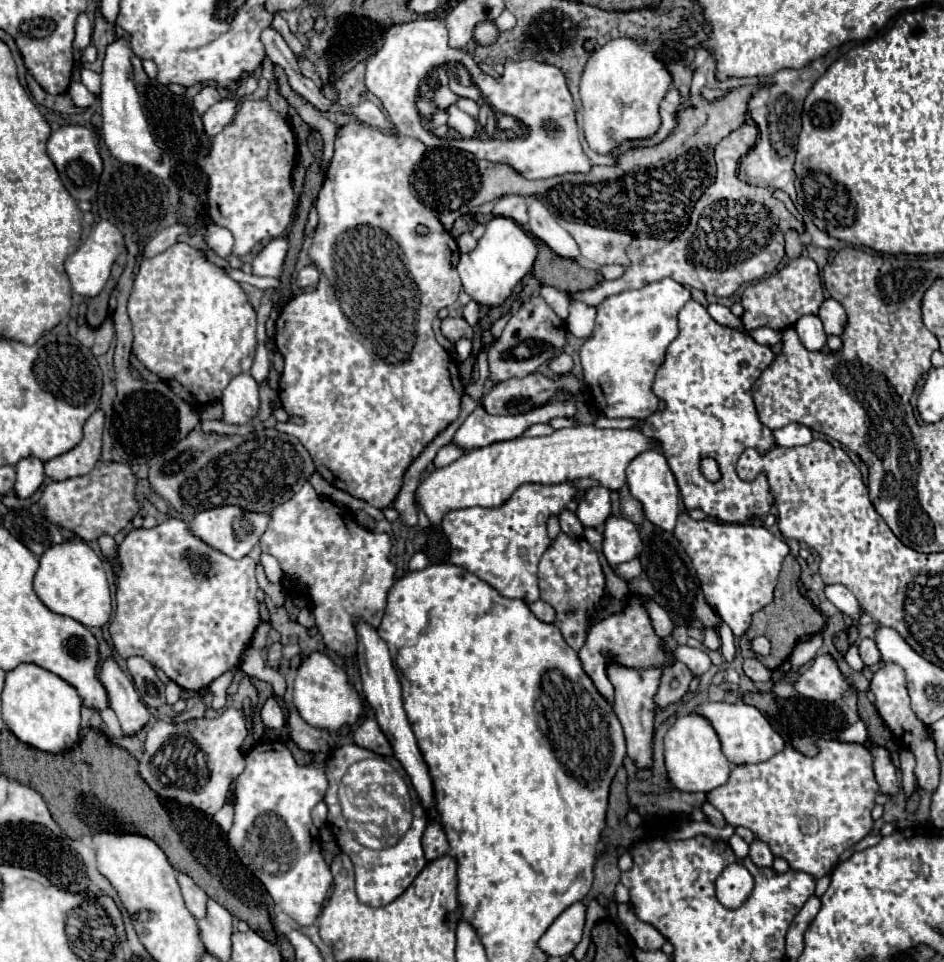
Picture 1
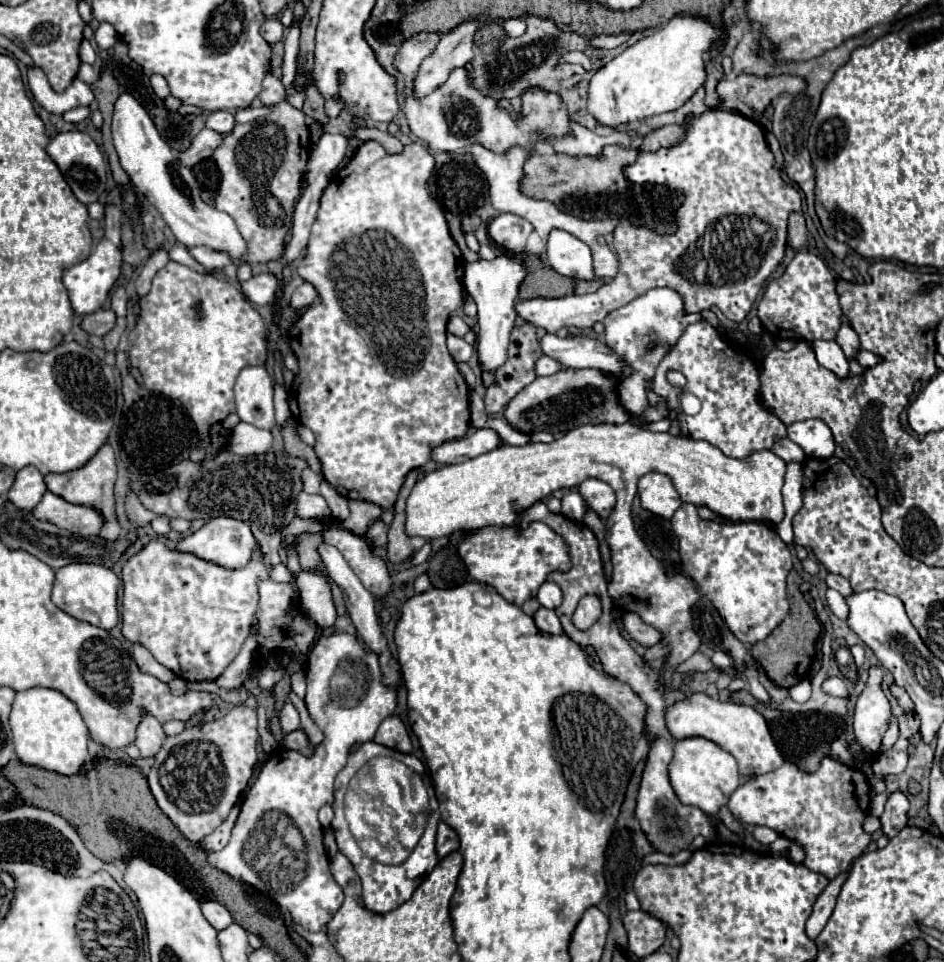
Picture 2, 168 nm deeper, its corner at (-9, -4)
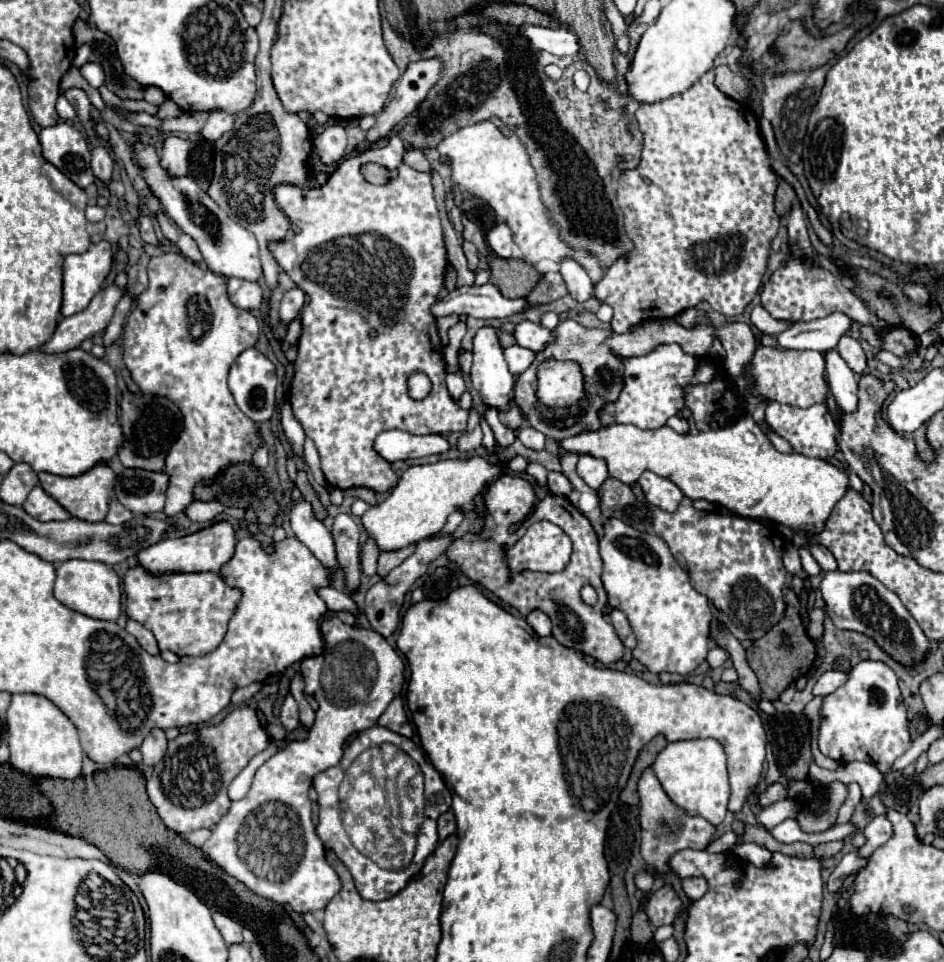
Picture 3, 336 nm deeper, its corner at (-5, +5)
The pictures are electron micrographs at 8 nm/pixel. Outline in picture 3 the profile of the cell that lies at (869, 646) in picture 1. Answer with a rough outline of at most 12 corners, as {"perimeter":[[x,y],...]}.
{"perimeter":[[853,666],[825,698],[819,750],[889,772],[911,746],[897,676]]}

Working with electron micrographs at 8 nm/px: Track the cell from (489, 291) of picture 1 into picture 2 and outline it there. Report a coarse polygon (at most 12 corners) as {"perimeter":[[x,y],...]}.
{"perimeter":[[519,257],[465,265],[479,315],[477,357],[495,373],[507,359]]}

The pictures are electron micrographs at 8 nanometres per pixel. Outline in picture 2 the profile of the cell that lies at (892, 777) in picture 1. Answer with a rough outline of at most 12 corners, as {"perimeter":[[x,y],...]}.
{"perimeter":[[891,793],[885,805],[881,831],[893,839],[907,825],[909,801]]}

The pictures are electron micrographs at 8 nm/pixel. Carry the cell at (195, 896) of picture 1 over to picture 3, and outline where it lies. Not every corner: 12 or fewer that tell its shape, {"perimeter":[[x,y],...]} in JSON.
{"perimeter":[[221,912],[213,922],[227,944],[241,942],[241,924]]}

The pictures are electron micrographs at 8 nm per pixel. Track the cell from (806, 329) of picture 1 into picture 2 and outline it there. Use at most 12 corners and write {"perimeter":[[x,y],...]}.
{"perimeter":[[815,341],[817,361],[837,379],[851,377],[849,361],[835,341]]}

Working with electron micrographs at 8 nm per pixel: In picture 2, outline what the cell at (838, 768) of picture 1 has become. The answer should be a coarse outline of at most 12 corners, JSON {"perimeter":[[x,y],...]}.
{"perimeter":[[783,763],[727,807],[801,843],[833,879],[865,851],[867,779]]}

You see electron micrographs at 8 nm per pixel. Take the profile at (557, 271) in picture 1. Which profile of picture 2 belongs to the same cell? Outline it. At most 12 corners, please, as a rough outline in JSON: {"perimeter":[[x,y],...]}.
{"perimeter":[[537,255],[525,259],[519,301],[573,293],[573,279],[553,271]]}

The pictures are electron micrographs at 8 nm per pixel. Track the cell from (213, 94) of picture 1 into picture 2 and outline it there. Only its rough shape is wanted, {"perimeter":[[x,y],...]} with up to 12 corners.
{"perimeter":[[229,111],[209,113],[205,127],[227,135],[235,119]]}

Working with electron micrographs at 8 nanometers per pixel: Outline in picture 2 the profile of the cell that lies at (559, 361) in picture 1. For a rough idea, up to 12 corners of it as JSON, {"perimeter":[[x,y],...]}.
{"perimeter":[[541,357],[535,363],[537,375],[553,375],[565,369],[551,357]]}

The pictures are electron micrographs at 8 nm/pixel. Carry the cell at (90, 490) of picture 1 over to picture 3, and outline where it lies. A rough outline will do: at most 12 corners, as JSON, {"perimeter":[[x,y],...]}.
{"perimeter":[[41,486],[23,504],[37,520],[73,518]]}

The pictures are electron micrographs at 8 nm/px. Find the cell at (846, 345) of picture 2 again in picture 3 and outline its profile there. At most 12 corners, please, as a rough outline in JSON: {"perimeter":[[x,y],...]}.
{"perimeter":[[841,336],[837,352],[857,374],[867,368],[861,344]]}

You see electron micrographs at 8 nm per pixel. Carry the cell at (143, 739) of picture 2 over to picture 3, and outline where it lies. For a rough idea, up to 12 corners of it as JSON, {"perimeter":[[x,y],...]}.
{"perimeter":[[153,728],[139,746],[143,762],[155,766],[167,746],[161,728]]}

